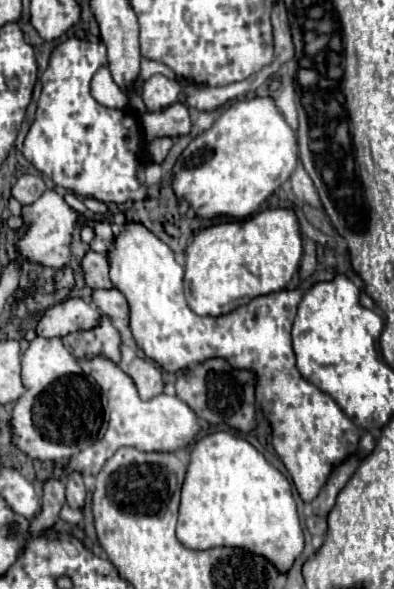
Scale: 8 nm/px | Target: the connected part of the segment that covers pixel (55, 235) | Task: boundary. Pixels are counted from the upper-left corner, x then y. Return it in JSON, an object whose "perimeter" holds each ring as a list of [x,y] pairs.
{"perimeter":[[[46,191],[36,203],[26,205],[22,209],[22,219],[28,221],[30,227],[26,229],[26,233],[18,241],[20,255],[30,259],[30,261],[42,263],[46,267],[54,267],[54,269],[67,266],[71,259],[69,247],[72,239],[72,227],[76,223],[76,217],[78,217],[78,213],[74,209],[70,209],[58,193]]]}

